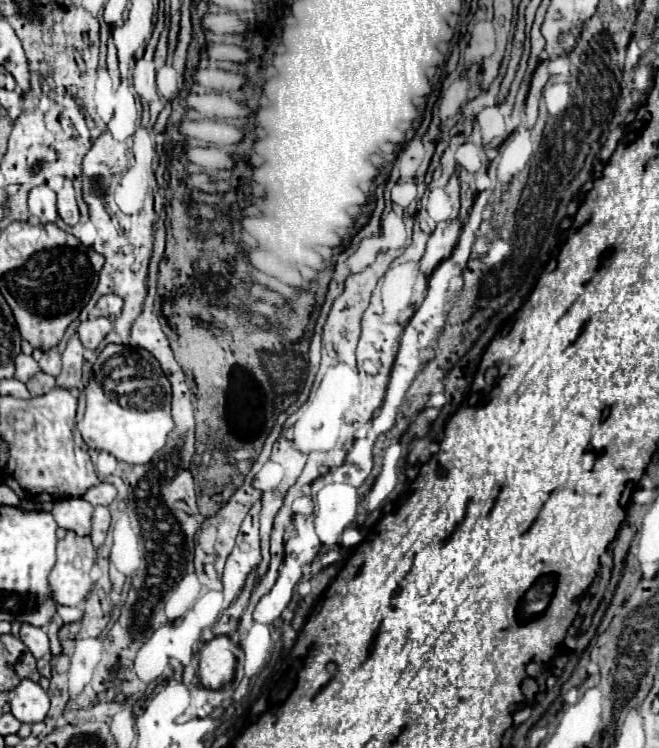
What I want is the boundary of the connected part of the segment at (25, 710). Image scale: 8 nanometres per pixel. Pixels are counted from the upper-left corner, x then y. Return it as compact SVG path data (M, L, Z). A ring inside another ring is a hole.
M21 680L11 692L11 712L19 722L41 722L49 712L49 696L37 682Z

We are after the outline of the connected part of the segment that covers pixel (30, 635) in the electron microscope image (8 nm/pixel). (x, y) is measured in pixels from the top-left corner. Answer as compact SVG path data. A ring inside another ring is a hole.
M21 624L21 640L35 658L43 658L49 654L49 638L43 628L37 628L33 624Z

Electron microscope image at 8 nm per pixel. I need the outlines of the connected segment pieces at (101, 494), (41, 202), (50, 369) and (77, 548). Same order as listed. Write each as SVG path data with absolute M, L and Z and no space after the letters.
M97 484L97 486L89 488L89 490L85 492L85 496L81 496L81 498L87 500L87 502L91 502L93 506L95 506L95 504L109 506L109 504L115 500L115 496L117 496L115 486L111 486L111 484Z
M47 184L31 188L27 202L29 202L29 212L31 212L33 220L57 222L59 214L57 214L57 206L55 206L55 192Z
M51 348L51 350L45 350L41 360L39 360L39 368L45 372L45 374L51 374L51 376L59 376L61 372L61 354L57 352L57 348Z
M67 532L57 544L57 564L49 574L51 596L57 604L79 606L93 586L91 568L95 564L97 550L89 536L77 536Z

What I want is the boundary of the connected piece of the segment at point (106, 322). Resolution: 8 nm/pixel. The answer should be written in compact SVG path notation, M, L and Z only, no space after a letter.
M89 318L79 324L77 334L85 348L95 350L111 330L113 330L113 324L109 318Z

